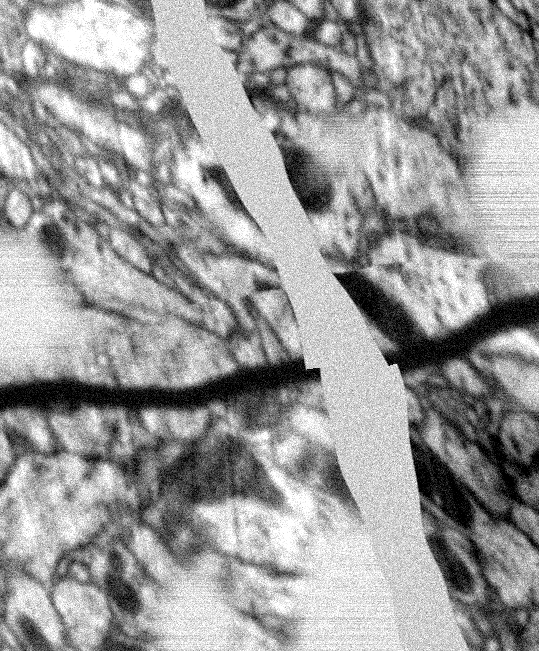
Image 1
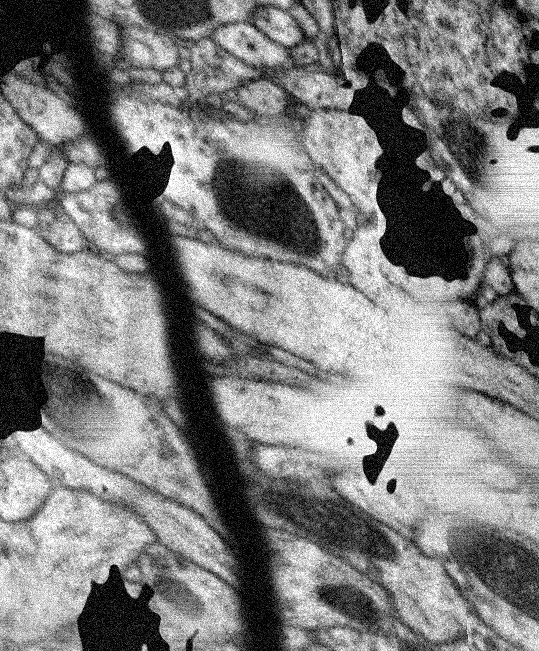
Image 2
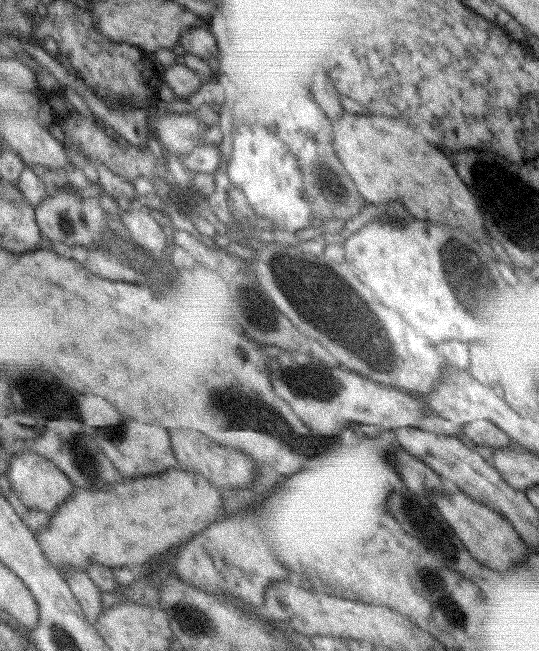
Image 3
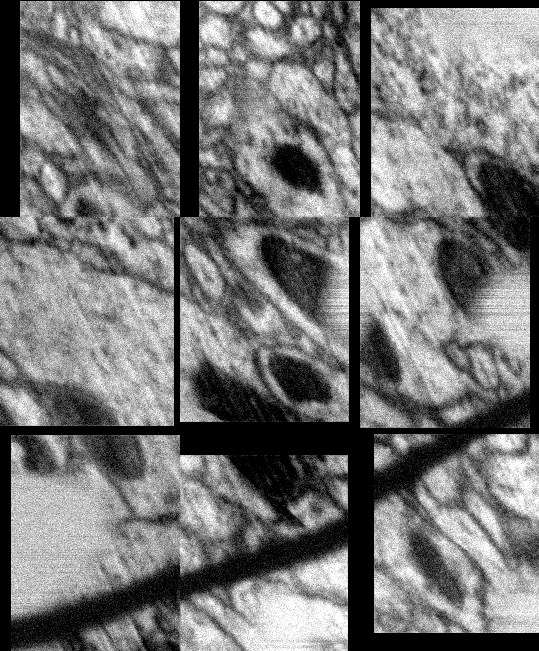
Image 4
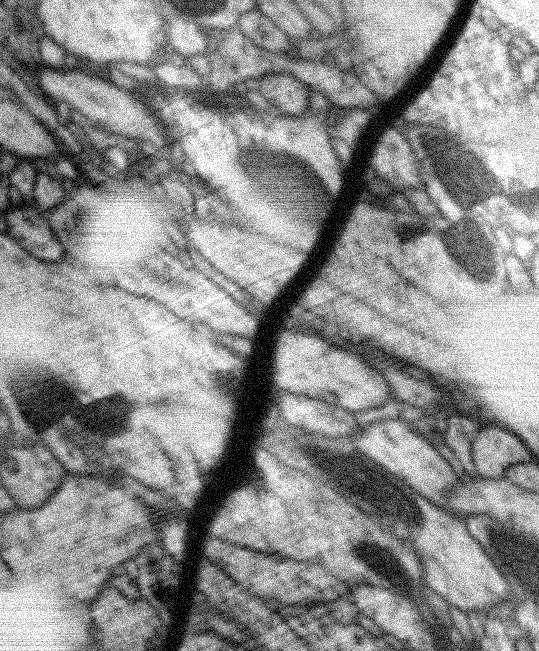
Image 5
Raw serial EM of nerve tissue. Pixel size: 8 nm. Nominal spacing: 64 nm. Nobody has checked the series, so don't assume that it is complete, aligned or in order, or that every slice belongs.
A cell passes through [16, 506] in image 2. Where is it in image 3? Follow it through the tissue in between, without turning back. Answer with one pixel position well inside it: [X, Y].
[42, 487]

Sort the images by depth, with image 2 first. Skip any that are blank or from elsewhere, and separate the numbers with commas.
2, 5, 1, 4, 3

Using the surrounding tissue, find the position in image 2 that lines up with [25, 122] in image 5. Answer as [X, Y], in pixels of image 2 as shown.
[69, 115]

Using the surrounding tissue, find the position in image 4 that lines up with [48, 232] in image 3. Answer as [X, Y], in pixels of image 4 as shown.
[49, 225]

